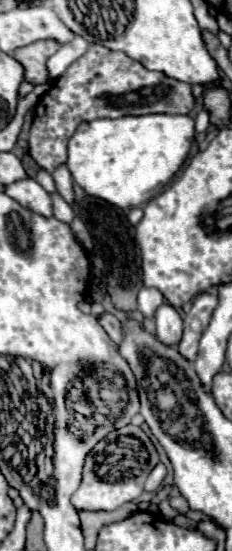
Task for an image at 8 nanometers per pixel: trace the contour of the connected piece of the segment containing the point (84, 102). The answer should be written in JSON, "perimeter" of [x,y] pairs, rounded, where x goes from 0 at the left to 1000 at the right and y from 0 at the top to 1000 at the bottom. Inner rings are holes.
{"perimeter":[[[388,80],[379,94],[371,94],[362,102],[345,102],[319,116],[302,116],[302,120],[284,123],[284,131],[224,152],[224,163],[207,163],[207,167],[164,181],[164,189],[155,189],[155,196],[147,196],[147,221],[138,221],[138,232],[129,232],[121,279],[155,290],[155,298],[164,298],[172,305],[190,305],[198,312],[233,312],[250,301],[267,301],[267,298],[284,294],[284,261],[293,261],[302,247],[328,240],[336,225],[353,225],[353,221],[422,218],[422,214],[517,214],[517,211],[552,211],[552,207],[560,207],[560,211],[621,211],[621,207],[819,207],[828,200],[836,200],[836,174],[828,174],[828,156],[819,156],[819,152],[767,149],[767,145],[750,145],[750,142],[724,142],[724,138],[707,138],[698,131],[647,131],[647,127],[629,127],[612,116],[595,116],[586,109],[560,109],[534,94],[483,94],[483,91],[466,91],[466,87],[431,83],[431,80]]]}

